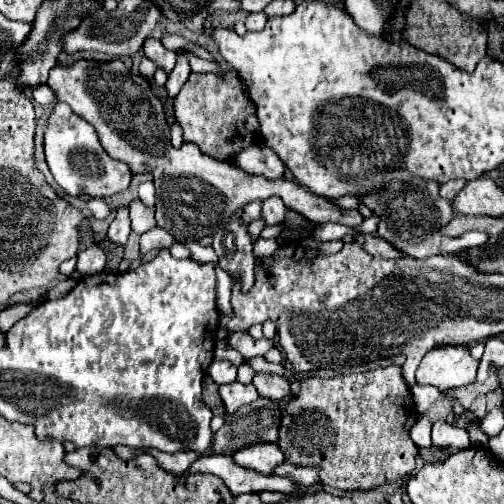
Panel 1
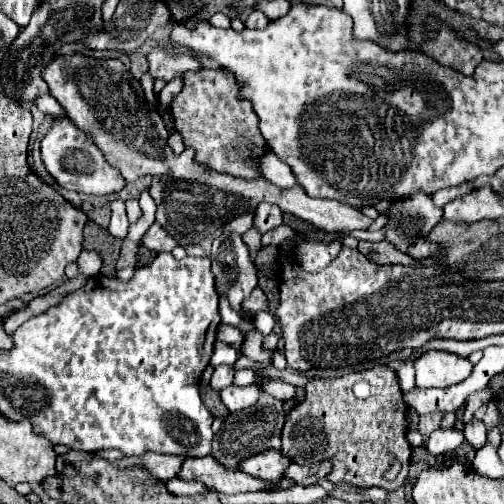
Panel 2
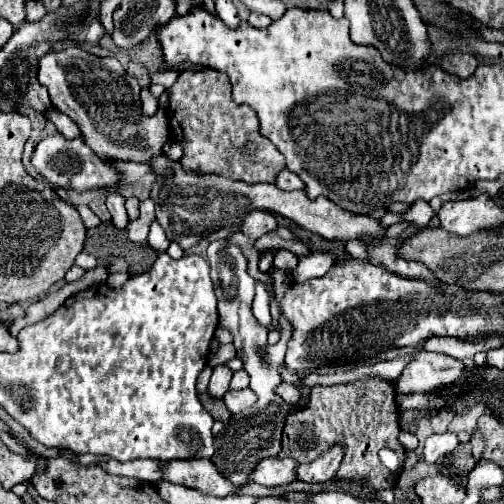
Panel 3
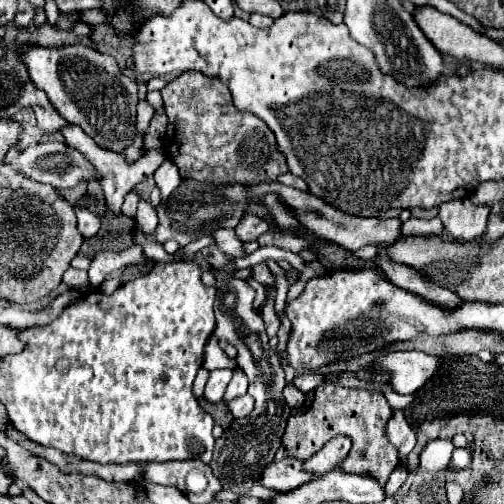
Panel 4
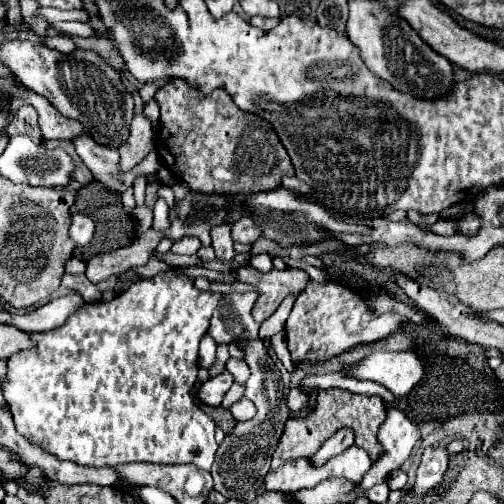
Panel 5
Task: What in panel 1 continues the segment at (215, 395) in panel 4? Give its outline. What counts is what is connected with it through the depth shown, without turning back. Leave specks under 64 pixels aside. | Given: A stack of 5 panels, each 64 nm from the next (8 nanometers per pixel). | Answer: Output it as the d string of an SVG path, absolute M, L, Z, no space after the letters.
M214 360L208 368L208 374L214 378L216 384L228 384L236 380L236 366L228 360Z

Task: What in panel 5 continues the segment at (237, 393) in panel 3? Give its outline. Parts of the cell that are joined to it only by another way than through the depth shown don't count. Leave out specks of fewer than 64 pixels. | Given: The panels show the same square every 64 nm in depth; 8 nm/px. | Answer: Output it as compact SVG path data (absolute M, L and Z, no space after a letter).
M242 398L242 400L238 400L236 404L230 406L230 412L236 420L252 420L254 414L256 414L256 408L248 398Z

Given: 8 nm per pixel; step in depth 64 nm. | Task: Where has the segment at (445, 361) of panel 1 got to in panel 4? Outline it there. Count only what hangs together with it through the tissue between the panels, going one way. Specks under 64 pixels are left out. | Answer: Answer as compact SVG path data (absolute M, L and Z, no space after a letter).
M390 352L374 362L376 372L386 368L392 372L392 388L398 394L414 394L424 388L444 366L444 358L426 352Z

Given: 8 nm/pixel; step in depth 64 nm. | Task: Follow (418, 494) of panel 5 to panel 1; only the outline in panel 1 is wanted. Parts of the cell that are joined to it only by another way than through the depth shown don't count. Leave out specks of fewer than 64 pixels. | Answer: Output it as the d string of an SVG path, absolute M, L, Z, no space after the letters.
M438 418L432 426L432 444L434 446L454 446L454 448L466 448L470 444L468 432L462 428L456 428L448 424L444 418Z

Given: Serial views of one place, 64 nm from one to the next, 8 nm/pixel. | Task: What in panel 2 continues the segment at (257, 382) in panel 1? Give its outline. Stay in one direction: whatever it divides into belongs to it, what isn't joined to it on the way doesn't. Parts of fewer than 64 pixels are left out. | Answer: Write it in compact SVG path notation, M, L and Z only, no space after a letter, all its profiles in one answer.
M264 380L258 386L262 386L264 392L268 392L270 396L274 396L278 400L292 400L296 394L296 388L292 384L282 382L282 380Z

